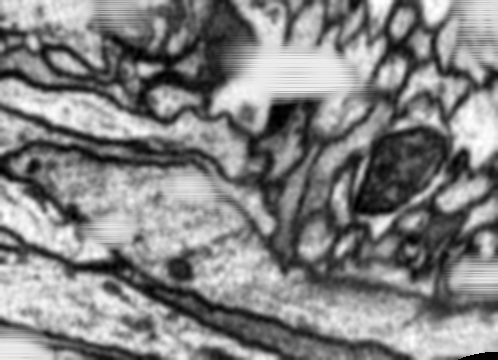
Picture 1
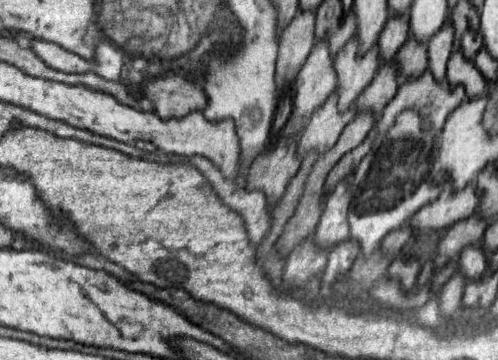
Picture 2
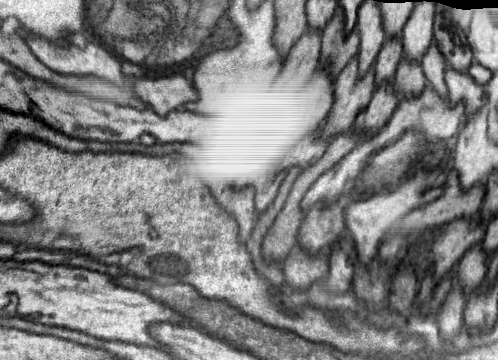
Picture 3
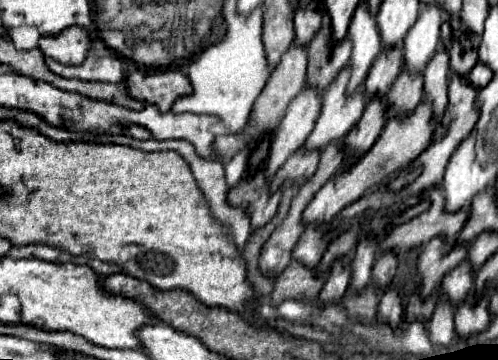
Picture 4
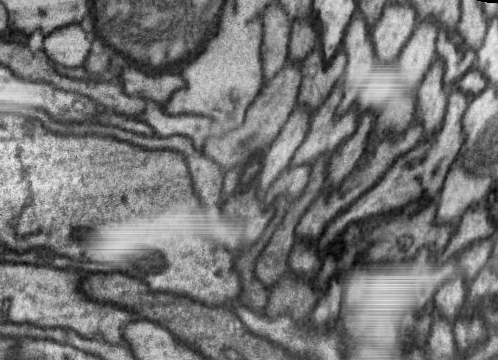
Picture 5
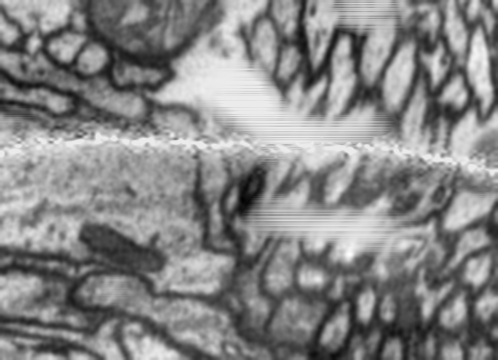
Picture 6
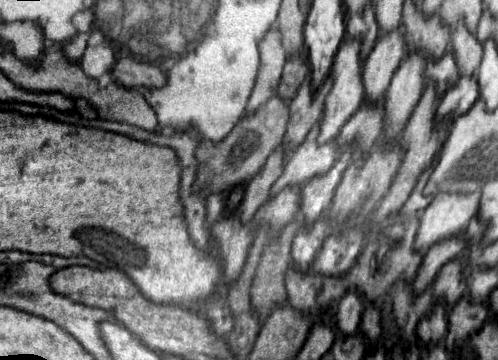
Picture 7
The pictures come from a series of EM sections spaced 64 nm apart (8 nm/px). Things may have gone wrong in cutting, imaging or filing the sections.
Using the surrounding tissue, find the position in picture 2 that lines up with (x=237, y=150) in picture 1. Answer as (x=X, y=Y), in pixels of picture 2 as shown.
(x=244, y=155)

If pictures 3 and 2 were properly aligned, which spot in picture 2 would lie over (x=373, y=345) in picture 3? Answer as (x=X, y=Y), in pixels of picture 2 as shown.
(x=359, y=346)

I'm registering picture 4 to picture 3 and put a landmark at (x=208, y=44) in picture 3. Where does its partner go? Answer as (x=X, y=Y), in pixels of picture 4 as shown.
(x=207, y=39)

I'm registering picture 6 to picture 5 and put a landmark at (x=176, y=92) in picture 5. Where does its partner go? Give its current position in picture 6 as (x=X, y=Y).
(x=169, y=85)

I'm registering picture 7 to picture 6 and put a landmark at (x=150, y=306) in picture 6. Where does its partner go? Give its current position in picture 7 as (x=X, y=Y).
(x=146, y=315)

